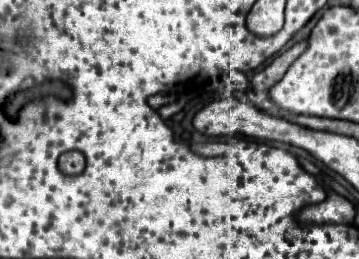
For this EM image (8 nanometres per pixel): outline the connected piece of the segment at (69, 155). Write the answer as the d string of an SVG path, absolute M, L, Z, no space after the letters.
M64 152L58 160L58 168L66 174L80 174L84 170L84 156L80 152Z

